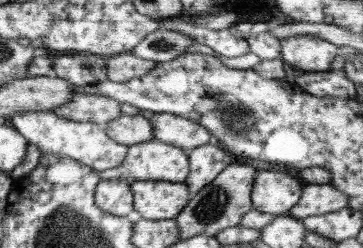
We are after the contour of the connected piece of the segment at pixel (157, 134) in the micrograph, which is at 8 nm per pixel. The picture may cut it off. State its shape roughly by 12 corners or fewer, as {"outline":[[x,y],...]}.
{"outline":[[173,114],[149,120],[154,139],[185,151],[208,144],[206,127]]}

